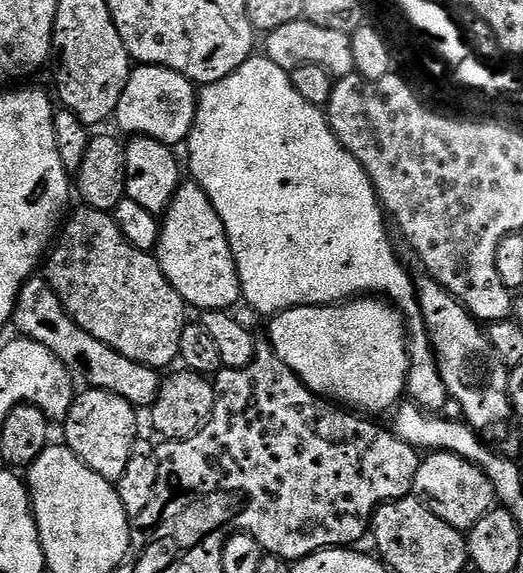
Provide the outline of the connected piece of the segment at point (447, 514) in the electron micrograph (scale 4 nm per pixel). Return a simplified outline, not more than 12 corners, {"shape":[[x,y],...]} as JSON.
{"shape":[[432,452],[412,485],[434,516],[467,532],[497,505],[490,480]]}

